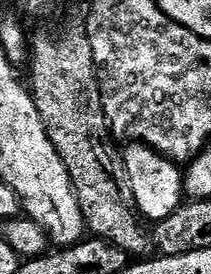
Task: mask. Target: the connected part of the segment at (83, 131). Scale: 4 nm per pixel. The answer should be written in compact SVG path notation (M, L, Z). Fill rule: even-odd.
M71 16L62 25L58 35L53 31L32 32L31 58L28 60L28 67L29 79L27 75L27 83L31 88L35 105L39 109L39 117L43 117L43 125L47 137L51 137L51 145L55 145L59 157L63 157L63 165L67 165L67 173L73 182L73 188L79 201L79 209L85 218L88 234L98 239L106 239L111 245L123 249L131 257L152 256L155 244L150 224L136 205L135 196L128 183L125 166L118 158L118 144L110 132L109 122L103 113L101 86L93 64L91 41L85 32L85 19L82 16Z

